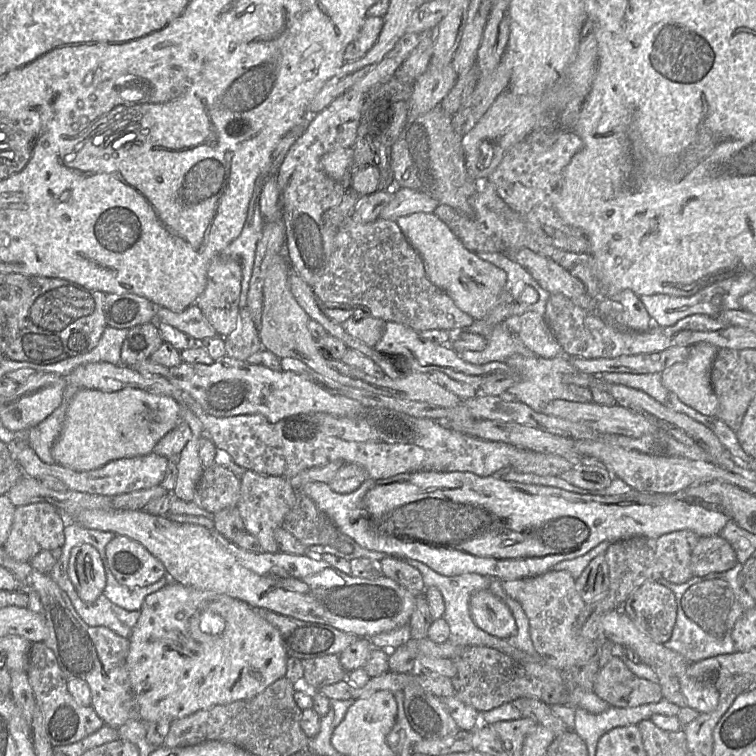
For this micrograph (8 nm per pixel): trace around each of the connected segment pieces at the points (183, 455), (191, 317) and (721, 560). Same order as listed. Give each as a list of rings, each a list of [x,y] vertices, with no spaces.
[[[192,436],[178,455],[178,475],[172,494],[183,500],[192,501],[204,468],[198,453],[198,437]]]
[[[196,304],[190,305],[181,312],[174,312],[165,307],[157,307],[155,321],[167,323],[197,340],[217,335],[215,329],[207,322]]]
[[[720,536],[699,538],[691,553],[691,572],[694,577],[726,572],[735,565],[735,553]]]

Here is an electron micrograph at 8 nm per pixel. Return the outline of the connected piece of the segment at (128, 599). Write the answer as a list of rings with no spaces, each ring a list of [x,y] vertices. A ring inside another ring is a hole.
[[[104,567],[106,576],[106,585],[102,595],[108,598],[115,605],[128,610],[140,611],[145,598],[171,583],[172,577],[166,574],[157,582],[144,587],[124,586],[115,579],[109,567]]]

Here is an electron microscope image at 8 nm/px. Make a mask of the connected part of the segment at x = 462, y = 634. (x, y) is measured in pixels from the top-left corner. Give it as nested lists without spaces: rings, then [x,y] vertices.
[[[392,557],[403,560],[409,565],[415,567],[422,576],[425,588],[435,587],[440,591],[444,600],[444,614],[441,618],[443,618],[449,625],[450,636],[448,642],[451,645],[489,647],[508,655],[509,657],[518,662],[534,662],[532,656],[530,656],[526,652],[517,649],[507,640],[491,636],[486,632],[482,631],[476,626],[476,624],[472,620],[469,609],[470,599],[474,593],[481,590],[488,590],[491,585],[492,578],[473,573],[466,573],[455,576],[445,576],[437,573],[424,563],[417,560],[409,559],[406,557]]]

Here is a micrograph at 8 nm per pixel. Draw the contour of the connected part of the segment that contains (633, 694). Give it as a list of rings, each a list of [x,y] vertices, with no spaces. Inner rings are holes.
[[[613,654],[599,670],[593,692],[610,706],[619,708],[656,703],[663,698],[658,683],[635,676],[618,654]]]

